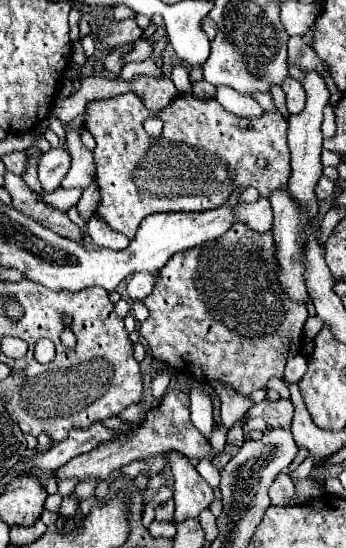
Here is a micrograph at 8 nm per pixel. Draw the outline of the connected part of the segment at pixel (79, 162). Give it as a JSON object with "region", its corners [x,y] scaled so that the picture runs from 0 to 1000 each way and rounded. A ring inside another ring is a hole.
{"region":[[[205,234],[194,237],[194,274],[205,277],[205,310],[176,332],[176,343],[223,343],[257,339],[275,328],[275,296],[269,281],[234,259],[234,237]]]}

